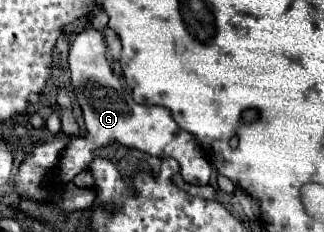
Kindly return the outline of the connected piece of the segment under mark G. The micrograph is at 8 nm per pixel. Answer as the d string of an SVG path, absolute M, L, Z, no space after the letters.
M95 28L83 30L69 48L71 86L73 86L75 98L83 110L87 134L83 140L71 140L67 144L67 148L63 150L59 168L55 172L55 178L61 182L71 182L79 172L89 168L89 164L95 156L93 152L97 148L117 142L117 144L147 152L151 156L175 158L181 166L181 176L187 184L205 186L211 176L211 166L209 166L205 154L201 152L201 148L197 146L195 138L189 132L177 128L177 124L171 118L171 112L167 108L137 104L131 98L131 88L109 66L105 52L107 52L105 38Z

